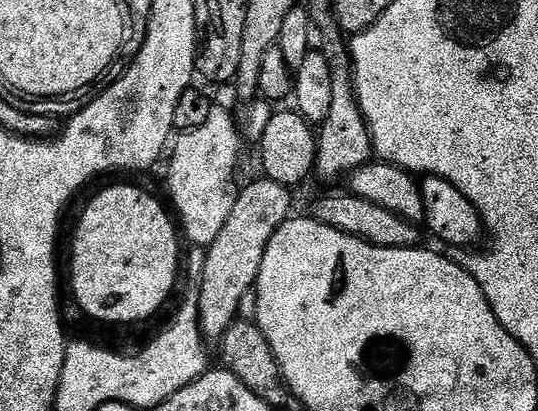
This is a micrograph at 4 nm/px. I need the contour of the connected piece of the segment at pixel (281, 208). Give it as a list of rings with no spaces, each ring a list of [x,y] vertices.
[[[265,177],[257,178],[252,180],[247,187],[245,184],[239,190],[236,205],[232,205],[232,213],[228,213],[228,221],[224,221],[224,229],[220,229],[220,233],[213,235],[209,240],[210,248],[204,251],[200,272],[202,280],[199,281],[198,292],[196,292],[198,320],[203,339],[214,345],[221,344],[224,333],[228,333],[230,326],[239,318],[240,301],[244,301],[246,293],[255,290],[260,277],[260,265],[264,265],[264,249],[268,249],[268,241],[272,241],[276,229],[280,229],[280,225],[284,225],[292,215],[290,211],[291,188]]]

